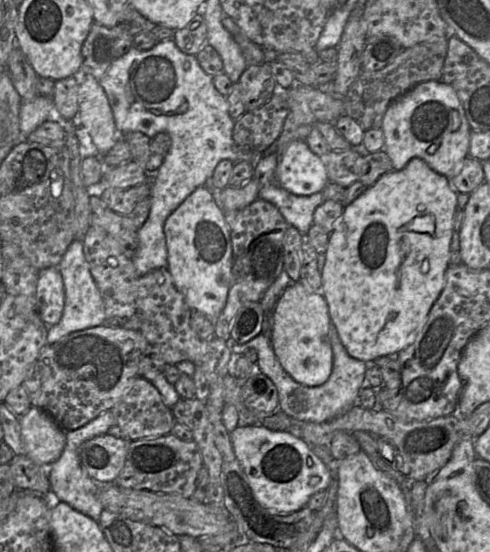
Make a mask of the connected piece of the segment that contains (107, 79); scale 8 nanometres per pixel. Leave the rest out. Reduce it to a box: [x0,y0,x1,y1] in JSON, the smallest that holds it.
[100,40,239,276]

